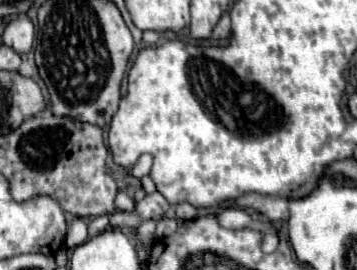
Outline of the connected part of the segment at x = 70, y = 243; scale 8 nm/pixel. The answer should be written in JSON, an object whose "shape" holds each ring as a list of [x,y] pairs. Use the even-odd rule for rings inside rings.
{"shape":[[[73,218],[69,222],[69,228],[67,228],[67,236],[65,236],[65,246],[69,250],[73,250],[75,246],[83,244],[87,240],[87,222],[83,218]]]}

